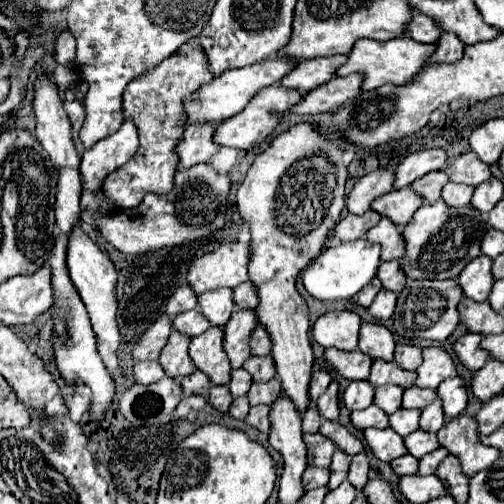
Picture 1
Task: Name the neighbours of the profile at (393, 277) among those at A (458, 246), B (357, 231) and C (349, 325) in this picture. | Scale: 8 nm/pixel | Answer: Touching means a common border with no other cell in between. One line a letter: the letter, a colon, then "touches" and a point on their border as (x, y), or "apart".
A: touches (401, 269)
B: apart
C: apart

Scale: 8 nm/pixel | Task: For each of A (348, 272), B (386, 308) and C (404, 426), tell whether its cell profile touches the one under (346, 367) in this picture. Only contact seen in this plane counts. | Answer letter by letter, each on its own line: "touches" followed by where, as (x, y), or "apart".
A: apart
B: apart
C: apart

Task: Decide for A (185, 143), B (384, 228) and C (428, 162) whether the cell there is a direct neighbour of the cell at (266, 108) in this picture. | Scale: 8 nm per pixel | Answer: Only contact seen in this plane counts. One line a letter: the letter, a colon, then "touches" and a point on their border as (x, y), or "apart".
A: touches (212, 138)
B: apart
C: apart

